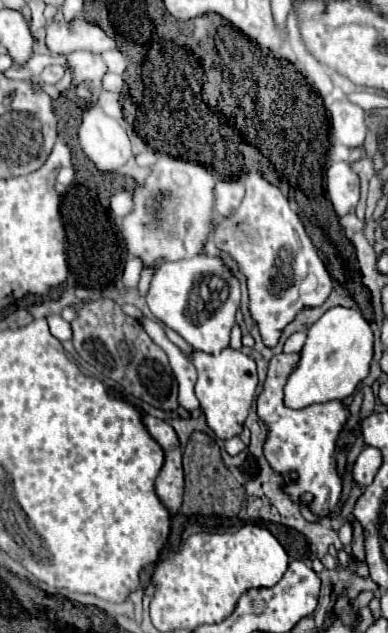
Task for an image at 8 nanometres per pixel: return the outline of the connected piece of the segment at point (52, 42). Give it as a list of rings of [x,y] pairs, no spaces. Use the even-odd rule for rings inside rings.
[[[85,19],[75,21],[73,27],[53,21],[47,27],[47,47],[61,55],[67,55],[71,51],[103,53],[115,49],[115,41],[107,37],[99,25],[91,25]]]

